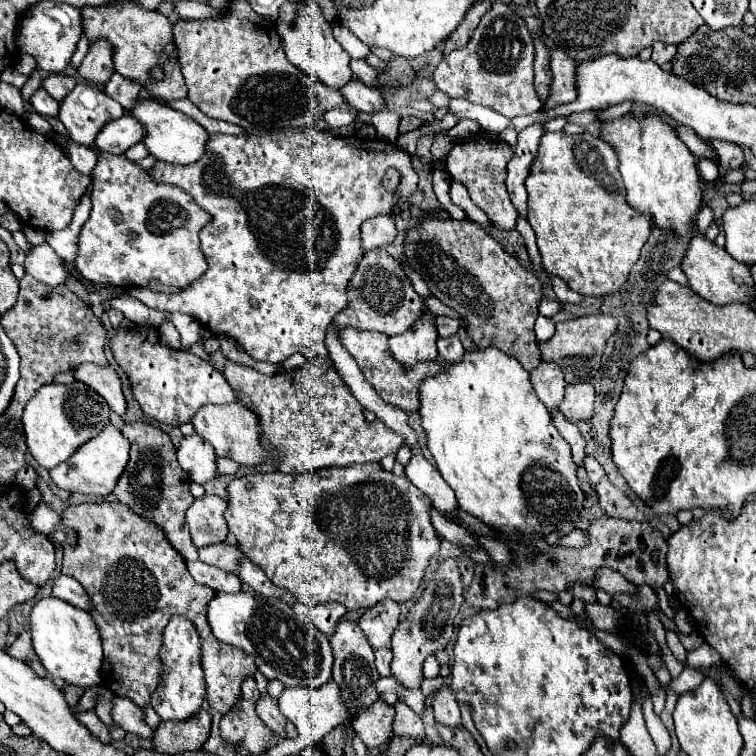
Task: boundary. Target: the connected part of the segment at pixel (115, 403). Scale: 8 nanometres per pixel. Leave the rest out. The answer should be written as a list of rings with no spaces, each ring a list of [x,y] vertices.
[[[81,363],[81,365],[75,365],[71,371],[77,381],[81,381],[81,383],[89,385],[93,391],[97,391],[109,403],[111,411],[115,411],[117,415],[125,413],[125,397],[121,393],[121,381],[111,367]]]

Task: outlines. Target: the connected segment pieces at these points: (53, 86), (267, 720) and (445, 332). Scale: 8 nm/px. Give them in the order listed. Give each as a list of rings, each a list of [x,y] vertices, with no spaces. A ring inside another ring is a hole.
[[[49,75],[49,77],[43,81],[45,91],[47,91],[53,99],[57,99],[57,101],[63,101],[63,99],[71,93],[73,85],[75,85],[75,79],[73,79],[73,77],[67,77],[67,75]]]
[[[267,693],[261,695],[259,701],[257,701],[257,705],[255,705],[255,713],[257,713],[257,717],[259,717],[273,733],[285,737],[285,727],[283,727],[283,723],[285,723],[287,719],[281,715],[275,697],[271,697],[271,695],[267,695]]]
[[[435,315],[435,327],[439,337],[449,337],[453,333],[457,333],[459,329],[459,321],[453,317],[445,317],[445,315]]]

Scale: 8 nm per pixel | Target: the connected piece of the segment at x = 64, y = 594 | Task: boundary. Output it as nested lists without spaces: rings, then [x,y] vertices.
[[[59,575],[53,581],[53,597],[59,597],[59,599],[63,599],[79,609],[85,609],[85,611],[89,611],[89,607],[91,607],[85,589],[73,577],[67,577],[67,575]]]

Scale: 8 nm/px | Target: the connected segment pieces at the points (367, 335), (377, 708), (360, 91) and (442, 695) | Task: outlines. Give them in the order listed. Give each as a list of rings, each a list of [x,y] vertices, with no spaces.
[[[345,327],[345,329],[339,331],[339,339],[341,339],[341,345],[357,361],[357,365],[363,371],[367,383],[371,383],[375,387],[375,391],[383,397],[385,403],[391,403],[391,405],[395,405],[403,411],[417,411],[419,409],[419,383],[427,375],[441,373],[441,367],[443,367],[443,363],[439,363],[439,361],[429,361],[429,363],[419,363],[413,369],[411,367],[403,369],[397,361],[393,361],[393,355],[391,355],[389,345],[387,345],[387,335],[379,333],[379,331]]]
[[[381,699],[377,701],[377,705],[373,705],[373,709],[363,709],[361,713],[357,713],[357,717],[353,719],[353,729],[369,749],[377,749],[387,741],[393,717],[395,707]]]
[[[351,79],[343,85],[343,89],[339,89],[339,93],[345,97],[347,105],[351,105],[357,111],[381,111],[383,109],[383,99],[381,93],[377,89],[369,89],[367,85],[363,85],[357,79]]]
[[[443,687],[435,693],[433,701],[431,701],[433,713],[435,713],[435,721],[441,725],[447,725],[451,729],[457,729],[461,725],[461,715],[459,715],[459,705],[451,693],[451,689]]]

